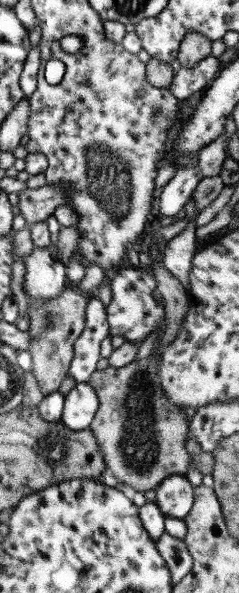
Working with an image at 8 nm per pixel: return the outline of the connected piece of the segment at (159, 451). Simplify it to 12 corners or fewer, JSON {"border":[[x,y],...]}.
{"border":[[150,355],[87,381],[89,429],[106,467],[134,491],[214,470],[192,458],[190,420]]}

